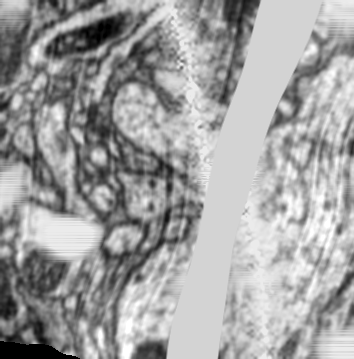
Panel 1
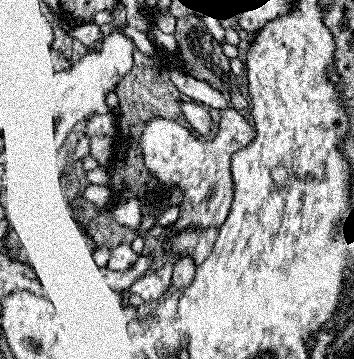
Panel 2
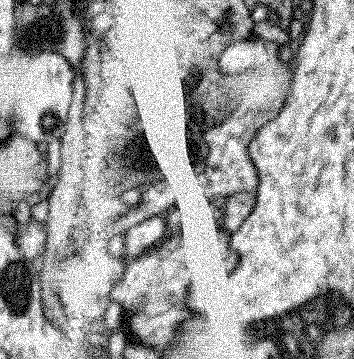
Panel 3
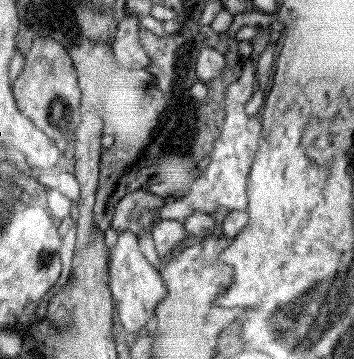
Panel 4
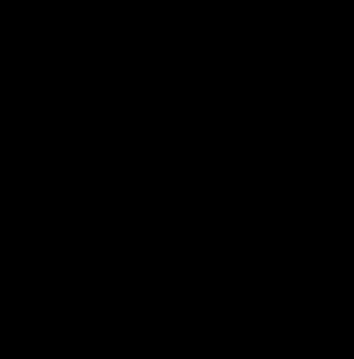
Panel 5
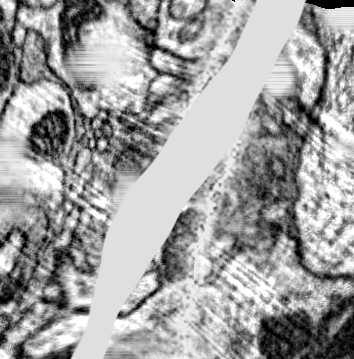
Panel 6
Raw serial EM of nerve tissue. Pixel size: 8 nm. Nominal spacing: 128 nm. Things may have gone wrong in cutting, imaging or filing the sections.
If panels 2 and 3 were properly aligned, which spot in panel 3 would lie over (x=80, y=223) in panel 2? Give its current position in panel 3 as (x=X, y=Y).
(x=78, y=196)

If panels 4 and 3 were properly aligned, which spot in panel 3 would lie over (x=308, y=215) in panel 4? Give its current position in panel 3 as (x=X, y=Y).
(x=332, y=197)

